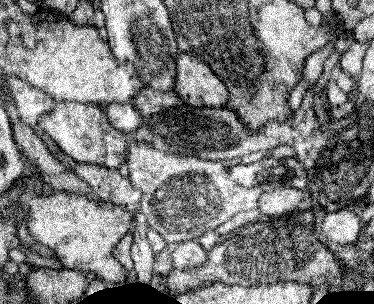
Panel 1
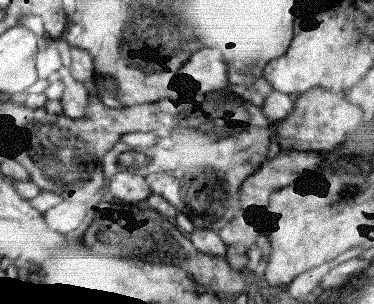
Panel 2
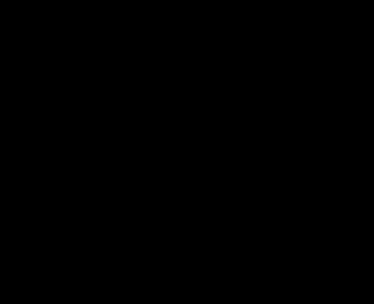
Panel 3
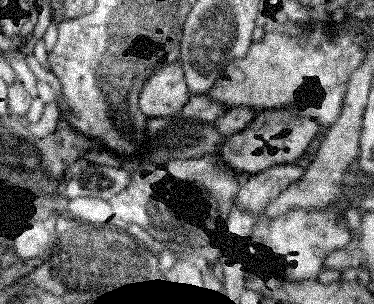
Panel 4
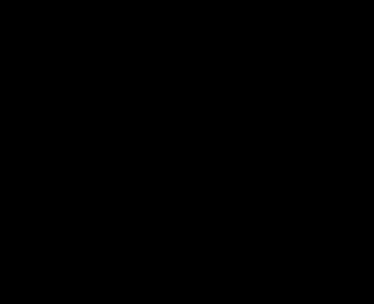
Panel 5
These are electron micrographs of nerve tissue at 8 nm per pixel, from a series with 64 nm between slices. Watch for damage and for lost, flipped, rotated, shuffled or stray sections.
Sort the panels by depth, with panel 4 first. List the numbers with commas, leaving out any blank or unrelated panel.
4, 1, 2

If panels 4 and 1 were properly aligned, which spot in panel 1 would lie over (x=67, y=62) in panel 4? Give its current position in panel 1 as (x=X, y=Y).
(x=295, y=40)

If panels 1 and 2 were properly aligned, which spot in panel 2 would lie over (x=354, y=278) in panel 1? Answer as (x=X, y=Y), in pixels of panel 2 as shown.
(x=34, y=265)

